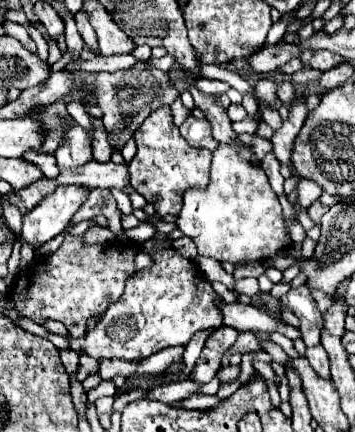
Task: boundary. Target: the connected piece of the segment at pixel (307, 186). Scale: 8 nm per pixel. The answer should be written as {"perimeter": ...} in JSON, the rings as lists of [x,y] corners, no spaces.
{"perimeter":[[[305,178],[299,180],[299,188],[297,190],[299,190],[297,206],[303,206],[303,208],[309,208],[309,204],[315,202],[325,192],[319,184],[313,184],[311,180],[305,180]]]}

